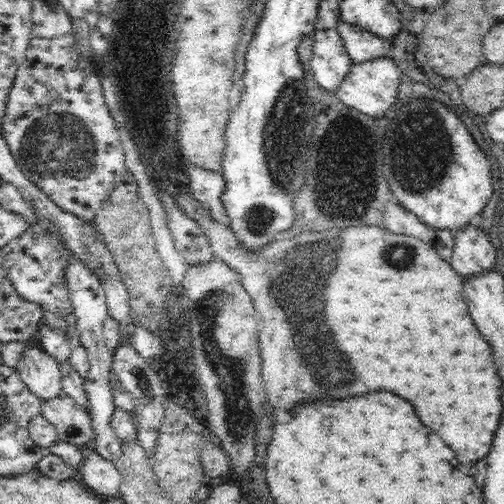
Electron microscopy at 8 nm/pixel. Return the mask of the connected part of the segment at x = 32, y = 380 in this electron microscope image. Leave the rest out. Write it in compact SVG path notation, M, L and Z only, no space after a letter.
M30 344L16 369L36 399L46 402L64 396L60 360Z

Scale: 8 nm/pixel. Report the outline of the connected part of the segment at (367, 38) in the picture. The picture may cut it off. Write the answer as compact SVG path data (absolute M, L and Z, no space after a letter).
M339 21L337 24L353 65L372 63L387 56L388 40L360 27Z

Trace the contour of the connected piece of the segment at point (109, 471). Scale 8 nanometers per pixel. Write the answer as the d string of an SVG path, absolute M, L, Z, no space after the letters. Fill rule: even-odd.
M92 446L83 448L85 454L84 464L77 472L78 478L87 484L96 494L102 494L106 500L120 498L120 487L123 476L115 467L92 449Z

